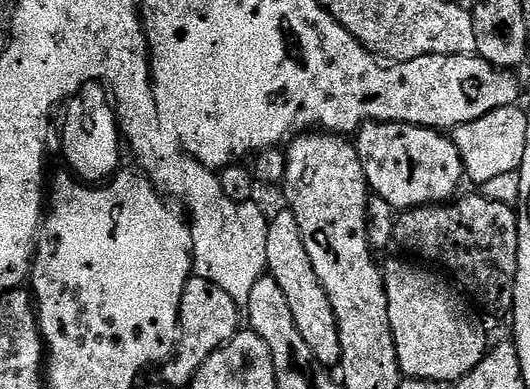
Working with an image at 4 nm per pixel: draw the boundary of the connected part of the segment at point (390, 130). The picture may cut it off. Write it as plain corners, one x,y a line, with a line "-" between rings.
376,121
362,126
355,139
353,148
359,154
366,188
370,192
372,189
385,204
392,205
395,211
406,211
421,205
446,202
452,198
450,196
459,185
459,173
461,177
459,152
452,140
442,132
425,129
421,125
402,125
396,121

